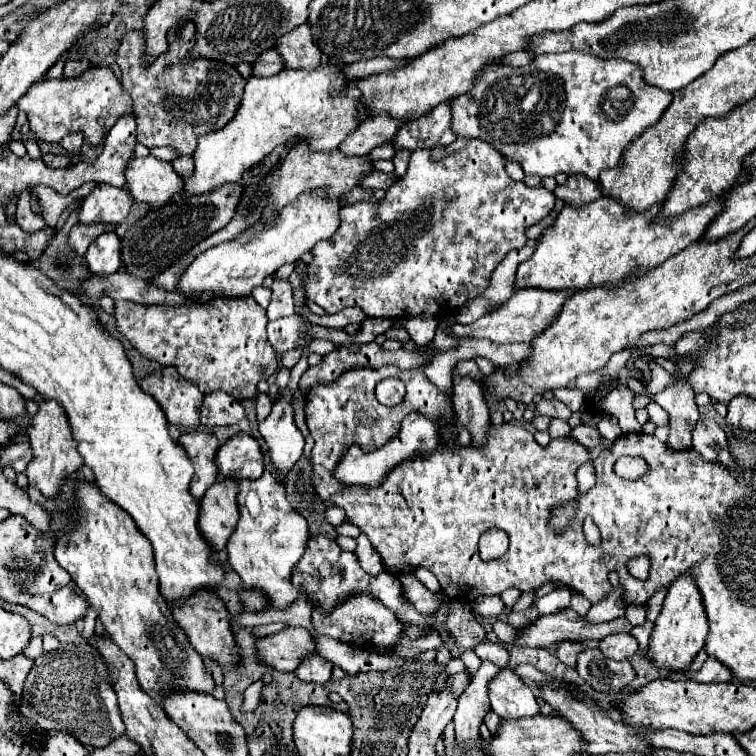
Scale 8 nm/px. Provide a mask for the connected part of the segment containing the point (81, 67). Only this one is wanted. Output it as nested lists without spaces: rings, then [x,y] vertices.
[[[69,60],[65,64],[65,76],[79,76],[89,68],[89,60]]]

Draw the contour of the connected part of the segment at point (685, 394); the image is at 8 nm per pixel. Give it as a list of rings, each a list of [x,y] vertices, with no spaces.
[[[681,378],[661,394],[653,396],[639,395],[633,402],[635,410],[645,408],[649,402],[657,402],[663,410],[669,414],[669,438],[667,444],[679,452],[679,450],[691,450],[691,432],[695,428],[695,422],[699,420],[699,410],[695,404],[695,394],[691,386]]]

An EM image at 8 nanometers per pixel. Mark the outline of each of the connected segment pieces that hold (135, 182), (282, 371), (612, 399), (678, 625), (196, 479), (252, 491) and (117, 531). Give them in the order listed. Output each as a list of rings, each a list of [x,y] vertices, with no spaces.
[[[155,156],[135,158],[127,170],[127,190],[137,202],[145,202],[151,206],[165,204],[173,194],[183,188],[181,176],[171,168],[169,162],[157,160]]]
[[[279,368],[275,384],[281,398],[273,404],[271,414],[259,422],[259,432],[269,446],[271,462],[281,474],[287,474],[295,466],[295,462],[303,456],[305,446],[305,438],[293,418],[293,392],[289,390],[289,376],[289,368]]]
[[[611,390],[599,400],[599,412],[605,416],[617,416],[623,432],[641,432],[635,420],[635,410],[631,408],[635,392],[633,390]]]
[[[683,574],[669,586],[663,610],[655,620],[647,654],[651,660],[655,660],[657,666],[683,670],[691,664],[695,654],[705,646],[707,634],[709,634],[709,622],[707,622],[707,612],[703,610],[699,586],[695,586],[695,578],[691,578],[691,574]]]
[[[187,432],[181,434],[177,442],[185,448],[195,466],[195,476],[191,480],[191,494],[201,500],[207,488],[215,484],[219,478],[219,472],[215,470],[215,454],[219,450],[219,440],[211,432]]]
[[[263,472],[263,476],[257,480],[243,478],[243,482],[239,482],[239,514],[241,516],[227,542],[231,568],[241,576],[245,586],[261,590],[261,594],[269,598],[269,608],[275,608],[275,610],[285,610],[299,598],[299,588],[291,582],[291,572],[303,556],[310,537],[307,520],[291,508],[291,504],[287,502],[283,494],[285,494],[283,482],[279,482],[279,478],[275,478],[271,472]]]
[[[77,482],[77,502],[81,506],[81,518],[77,522],[71,522],[67,516],[51,516],[51,530],[59,538],[55,548],[55,558],[71,574],[75,584],[83,590],[89,606],[93,606],[95,612],[99,614],[99,620],[105,628],[105,638],[115,642],[133,660],[139,686],[153,698],[157,706],[163,708],[165,698],[173,692],[193,690],[193,692],[211,694],[215,688],[213,676],[207,672],[205,662],[195,652],[195,648],[187,640],[185,630],[179,628],[167,602],[159,594],[159,579],[155,562],[151,558],[151,544],[147,542],[147,538],[139,534],[139,530],[131,522],[131,516],[113,502],[109,502],[97,490],[95,484]]]

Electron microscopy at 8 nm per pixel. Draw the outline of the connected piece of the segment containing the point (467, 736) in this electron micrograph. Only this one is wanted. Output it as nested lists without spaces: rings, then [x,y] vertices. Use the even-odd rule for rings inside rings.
[[[483,662],[479,672],[473,676],[465,692],[459,696],[459,706],[453,716],[455,722],[455,736],[457,736],[457,750],[461,754],[471,752],[481,742],[479,726],[483,724],[485,712],[489,710],[489,696],[487,684],[499,672],[499,668],[491,662]]]

